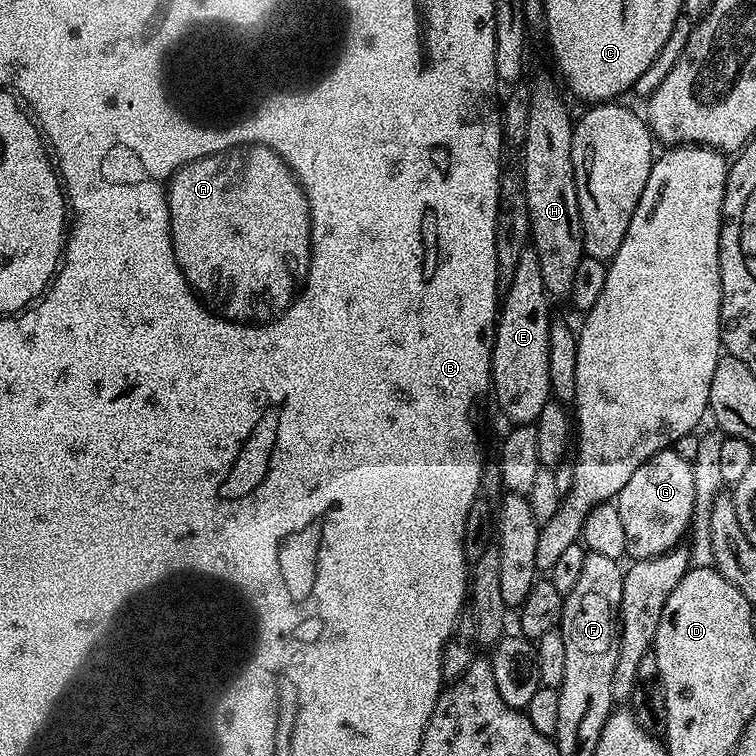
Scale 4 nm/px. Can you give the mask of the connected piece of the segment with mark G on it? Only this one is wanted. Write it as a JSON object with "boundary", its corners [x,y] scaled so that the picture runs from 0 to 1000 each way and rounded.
{"boundary":[[[880,595],[865,601],[833,631],[833,638],[823,643],[823,648],[815,657],[812,665],[817,680],[823,680],[823,696],[828,700],[828,731],[836,741],[853,741],[873,735],[888,725],[896,724],[910,698],[910,692],[917,692],[921,676],[921,649],[918,648],[918,627],[915,615],[909,607],[898,603],[890,595]]]}

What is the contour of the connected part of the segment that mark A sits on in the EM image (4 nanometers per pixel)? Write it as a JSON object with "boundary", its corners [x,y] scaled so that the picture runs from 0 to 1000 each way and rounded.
{"boundary":[[[320,190],[237,222],[220,245],[230,341],[254,385],[287,418],[315,429],[353,429],[392,396],[413,345],[410,272],[392,230],[362,198]]]}

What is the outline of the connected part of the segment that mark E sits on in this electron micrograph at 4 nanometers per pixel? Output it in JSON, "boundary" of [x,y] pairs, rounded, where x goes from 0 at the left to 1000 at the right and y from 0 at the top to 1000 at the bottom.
{"boundary":[[[696,332],[690,336],[690,341],[685,345],[685,357],[680,357],[680,373],[675,373],[675,384],[665,388],[664,401],[659,407],[659,422],[656,426],[656,451],[651,454],[651,511],[649,517],[656,519],[656,529],[661,533],[661,540],[669,549],[677,554],[679,562],[702,561],[708,562],[712,548],[717,548],[717,537],[722,537],[728,532],[730,524],[730,512],[728,511],[728,474],[725,472],[725,430],[728,427],[728,417],[725,418],[725,401],[728,393],[725,385],[720,381],[717,373],[717,352],[712,347],[712,336],[706,332]]]}

